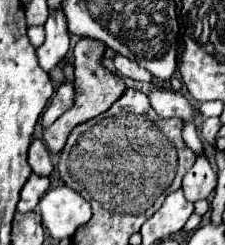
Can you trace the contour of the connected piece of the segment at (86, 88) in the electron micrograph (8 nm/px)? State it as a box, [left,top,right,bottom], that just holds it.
[43,37,125,153]

